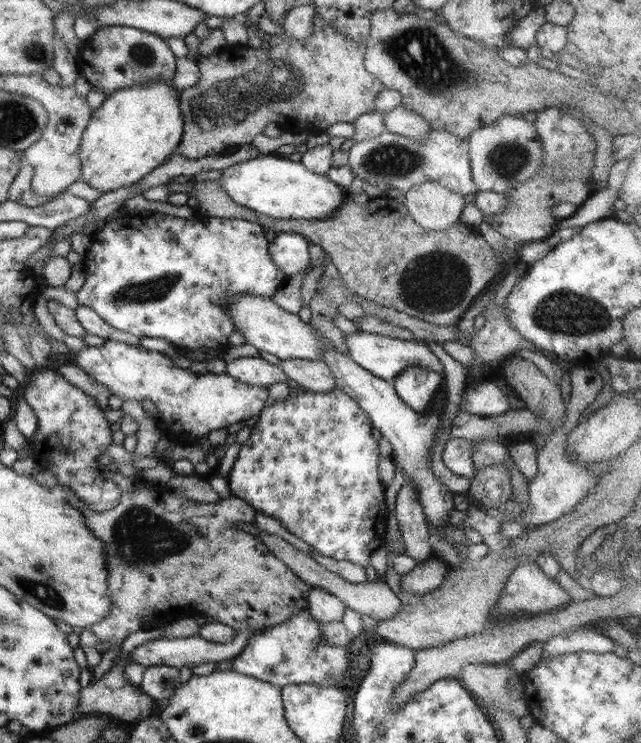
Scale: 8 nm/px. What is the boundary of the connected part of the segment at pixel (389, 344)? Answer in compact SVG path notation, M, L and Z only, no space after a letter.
M357 331L346 336L345 345L348 349L349 357L354 362L382 380L392 381L394 377L398 376L399 372L412 365L428 367L434 372L438 372L443 378L446 377L443 365L438 357L432 353L428 344L422 341L399 340L398 338L389 338L388 336L360 333Z

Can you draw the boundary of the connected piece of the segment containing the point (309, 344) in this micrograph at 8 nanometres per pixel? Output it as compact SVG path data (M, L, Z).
M255 294L234 295L227 300L225 308L234 323L234 329L246 339L246 344L252 344L259 351L264 350L282 360L320 360L323 357L325 346L314 335L312 326L303 322L298 315L280 308L271 298Z

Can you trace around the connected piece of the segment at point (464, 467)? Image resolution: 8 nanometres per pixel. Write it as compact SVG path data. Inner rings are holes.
M450 436L442 450L442 460L446 468L450 472L465 476L471 481L478 470L478 468L474 468L471 454L473 453L473 446L480 441L482 441L482 438L479 438L479 440L465 440Z

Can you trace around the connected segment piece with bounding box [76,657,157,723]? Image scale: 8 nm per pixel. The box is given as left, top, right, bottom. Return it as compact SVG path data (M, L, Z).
M122 657L120 662L114 665L108 673L105 673L100 680L96 681L96 684L90 684L90 686L82 688L76 711L87 716L110 714L112 717L128 723L132 722L132 720L144 720L151 717L157 702L144 692L141 692L138 686L130 685L126 681L124 668L130 663L132 662L129 657Z

